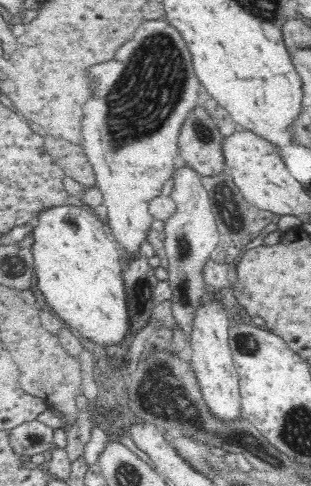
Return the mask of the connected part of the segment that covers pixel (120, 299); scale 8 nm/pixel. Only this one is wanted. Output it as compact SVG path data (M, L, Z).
M64 204L38 214L38 224L31 233L34 237L31 249L37 286L62 323L98 346L127 345L133 337L130 334L133 326L130 324L129 298L123 278L123 254L117 242L106 237L103 221L84 205L77 207Z

